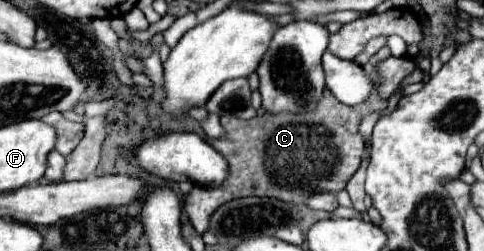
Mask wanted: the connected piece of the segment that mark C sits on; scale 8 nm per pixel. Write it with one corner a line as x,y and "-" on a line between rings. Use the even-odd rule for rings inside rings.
326,88
318,108
304,114
262,114
252,120
238,120
234,116
222,116
220,124
226,130
226,138
208,142
228,160
230,176
220,188
194,186
186,196
184,210
198,234
204,234
210,224
210,216
222,204
244,196
272,196
290,202
304,202
312,192
328,190
340,192
346,188
350,176
358,170
364,154
364,140
358,136
360,118
378,110
378,98
374,94
358,104
346,106
338,102

